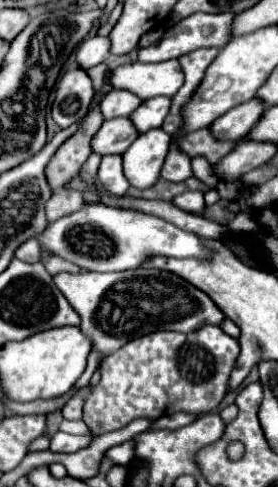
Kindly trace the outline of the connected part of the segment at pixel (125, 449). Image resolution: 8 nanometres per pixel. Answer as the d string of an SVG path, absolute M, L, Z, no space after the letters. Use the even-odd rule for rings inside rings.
M125 441L125 443L117 445L117 447L111 447L107 451L107 457L113 459L117 465L127 467L131 463L131 459L133 459L133 441Z

